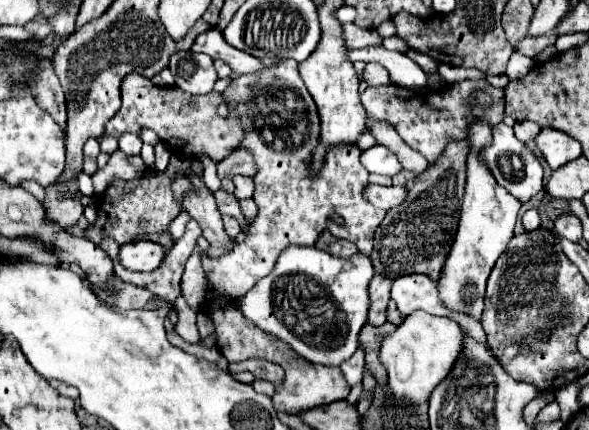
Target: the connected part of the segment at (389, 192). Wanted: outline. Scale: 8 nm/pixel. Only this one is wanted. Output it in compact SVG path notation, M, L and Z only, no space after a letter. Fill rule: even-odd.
M367 183L365 189L363 189L363 197L371 205L375 205L379 209L385 209L385 211L387 209L393 209L399 203L403 203L405 193L407 191L403 187L395 187L395 185L385 187L385 185L375 185L375 183Z

